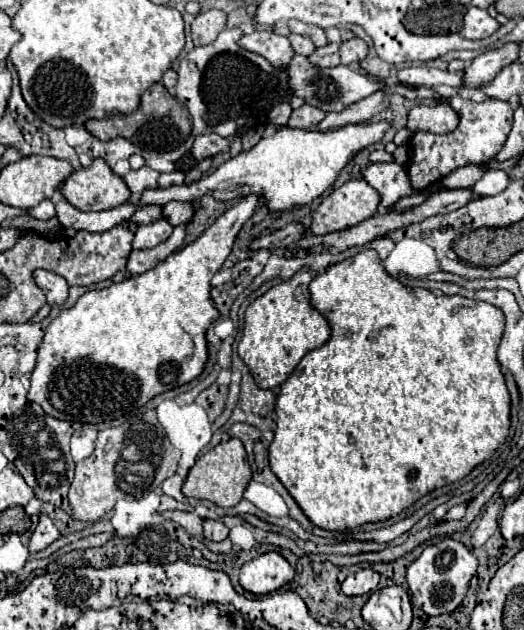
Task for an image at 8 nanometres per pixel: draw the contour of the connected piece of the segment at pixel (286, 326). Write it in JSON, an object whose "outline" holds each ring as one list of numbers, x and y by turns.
{"outline":[[300,269,292,279,272,287,262,297,252,301,244,313,244,331,238,343,238,355,252,371,252,377,260,389,276,389,282,385,300,359,324,345,330,337,328,321,310,305,308,283,312,279,310,269]]}

